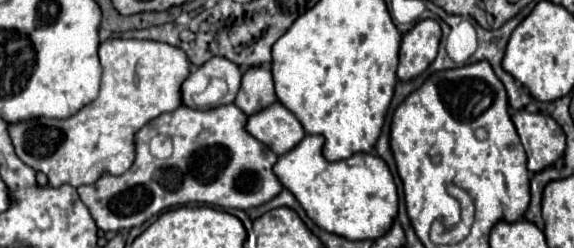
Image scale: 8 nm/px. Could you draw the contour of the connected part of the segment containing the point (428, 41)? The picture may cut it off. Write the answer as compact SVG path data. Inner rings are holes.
M424 19L402 37L398 79L410 81L418 77L434 59L440 45L440 25L434 19Z

